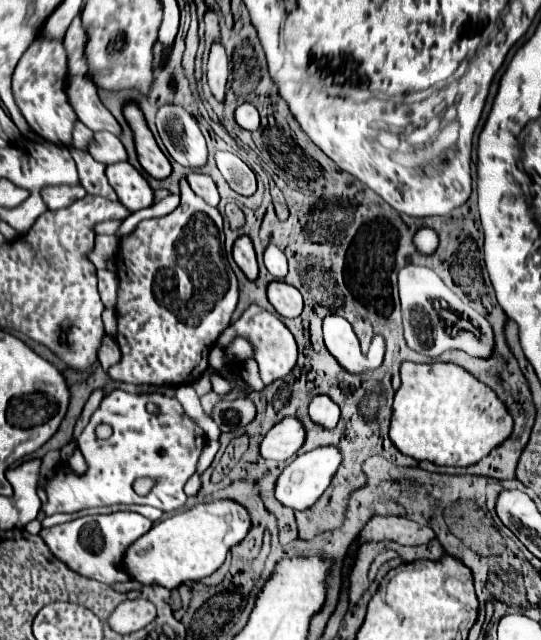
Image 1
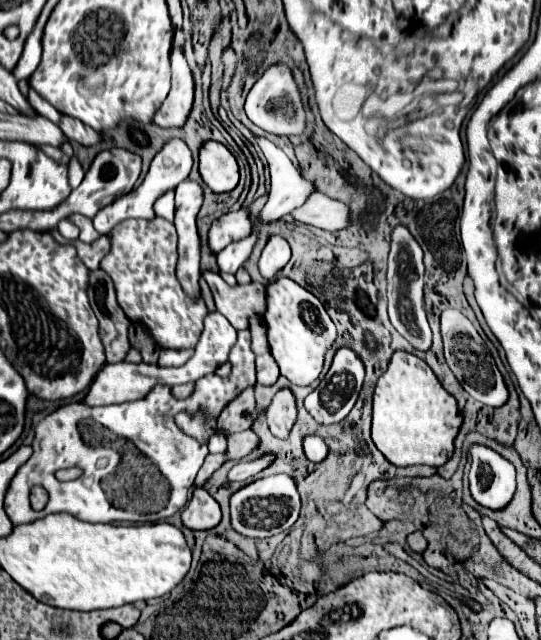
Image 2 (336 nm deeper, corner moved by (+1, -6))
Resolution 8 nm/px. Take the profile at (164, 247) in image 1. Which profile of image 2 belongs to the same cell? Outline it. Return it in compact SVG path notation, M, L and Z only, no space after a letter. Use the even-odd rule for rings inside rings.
M163 218L153 220L123 220L111 230L111 250L103 258L101 268L111 276L117 292L117 302L131 320L139 320L155 338L159 348L195 348L203 318L205 302L191 300L175 278L177 264L177 230Z

